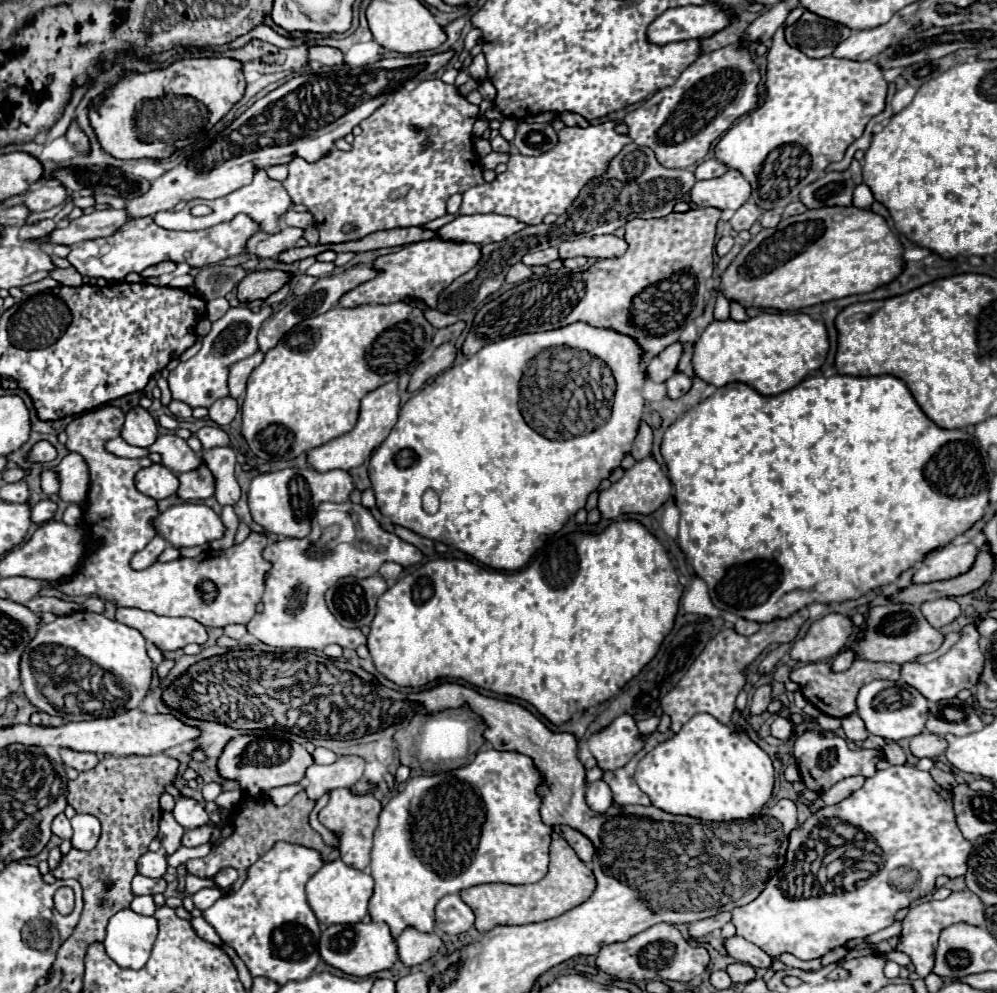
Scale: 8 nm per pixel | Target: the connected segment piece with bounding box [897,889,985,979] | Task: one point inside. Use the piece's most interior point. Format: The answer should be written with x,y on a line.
921,927

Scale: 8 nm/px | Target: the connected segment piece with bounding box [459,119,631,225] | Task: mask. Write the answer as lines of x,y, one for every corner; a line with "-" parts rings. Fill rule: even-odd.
609,119
603,123
591,123
589,127
563,127
557,131
557,145
537,157
525,157
513,151
505,173
499,173
491,183
471,187
463,193
459,215
499,213
515,217
525,225
543,223
547,213
563,215
573,205
579,191
595,177
601,177
607,171
609,161
631,143
629,135
619,135
615,131
619,123
619,119

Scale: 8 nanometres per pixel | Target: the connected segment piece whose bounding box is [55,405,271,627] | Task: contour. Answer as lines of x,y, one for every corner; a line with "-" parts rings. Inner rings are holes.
103,405
99,409
87,411
75,417
65,433
67,433
67,451
79,453
91,473
91,483
87,491
87,501
83,505
81,527
85,537
93,543
87,545
83,561
79,569
57,583
55,589
69,595
95,595
105,601
113,601
119,607
137,607
143,611
151,611
157,615
171,617
193,617
205,627
225,627
231,623
249,623
255,615
255,605
263,595
263,575
271,569
263,559
263,549
267,547
267,537
259,533
251,533
243,543
233,545
223,551
205,551
193,559
181,559
179,571
135,571
131,569
131,557
147,545
147,539
153,539
151,515
159,513
157,503
135,489
135,473
151,465
151,459
125,459
111,455
105,449
109,439
119,437
123,429
125,413
115,405
-
209,577
217,587
219,595
213,605
205,605
201,595
195,591
201,579

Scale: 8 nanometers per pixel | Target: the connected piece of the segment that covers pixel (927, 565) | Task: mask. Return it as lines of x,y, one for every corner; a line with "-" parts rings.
973,543
947,545
943,549
935,549
917,565
913,573
913,583
953,579
971,569
975,557
977,557
977,547

